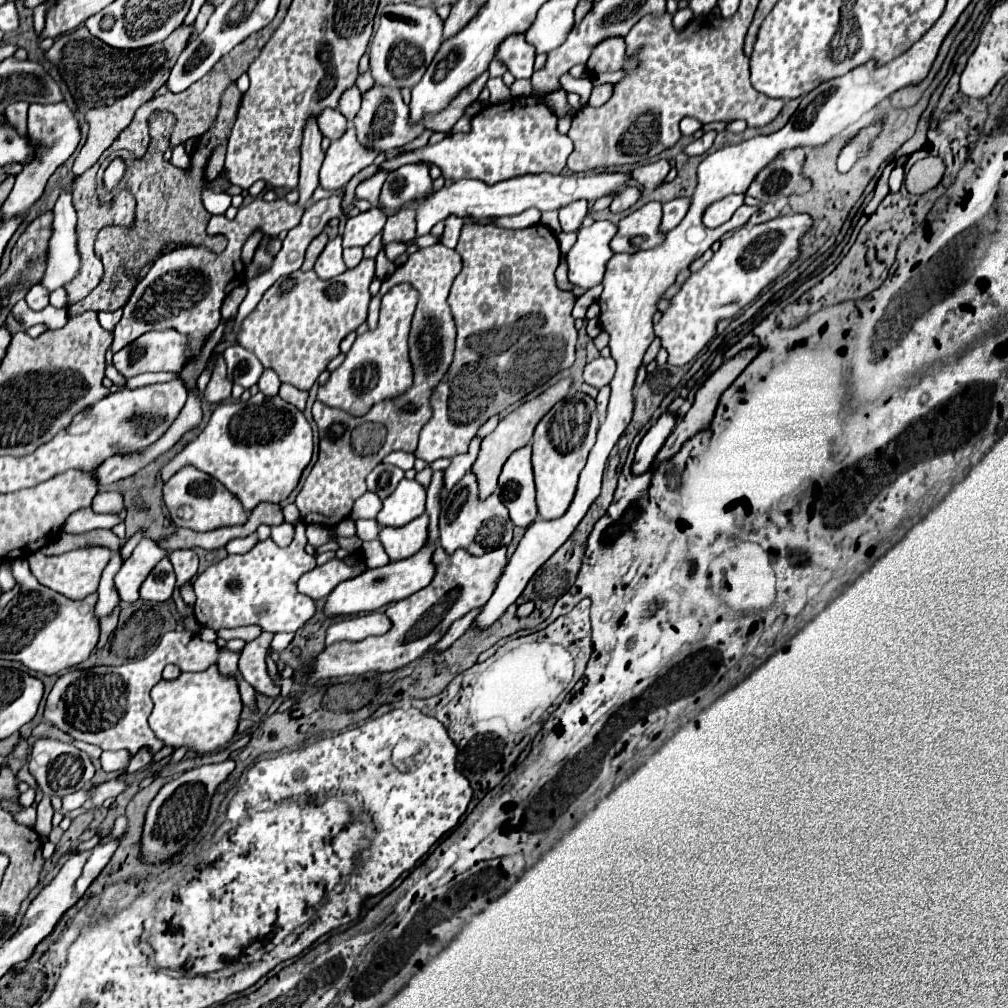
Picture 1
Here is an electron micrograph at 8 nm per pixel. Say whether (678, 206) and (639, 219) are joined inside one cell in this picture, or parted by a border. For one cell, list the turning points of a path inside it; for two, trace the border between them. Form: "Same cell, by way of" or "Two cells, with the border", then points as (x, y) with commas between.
Two cells, with the border (662, 203), (662, 221), (659, 225), (658, 230), (661, 233), (665, 233)

